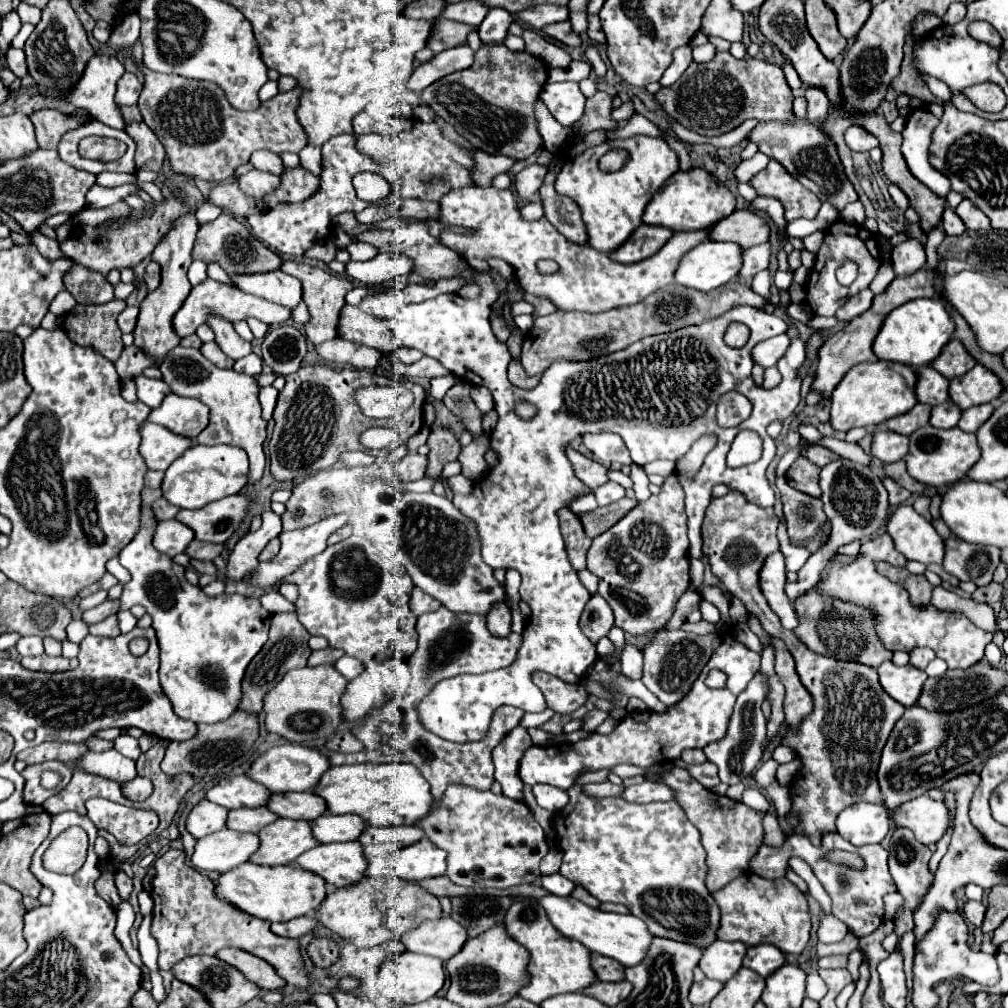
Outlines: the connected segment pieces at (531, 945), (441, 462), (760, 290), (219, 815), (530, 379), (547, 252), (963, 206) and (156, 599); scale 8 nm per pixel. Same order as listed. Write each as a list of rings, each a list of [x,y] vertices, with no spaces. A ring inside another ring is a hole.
[[[535,898],[517,900],[505,914],[505,926],[509,936],[531,952],[531,962],[529,962],[531,984],[527,988],[521,988],[519,992],[521,998],[533,1004],[541,1004],[551,996],[565,992],[581,992],[589,984],[597,982],[597,976],[591,968],[591,952],[583,944],[563,936],[551,924],[551,920],[547,920],[547,914],[543,912],[543,908],[539,908],[539,902]]]
[[[435,428],[429,434],[427,440],[431,452],[429,452],[429,464],[427,464],[427,476],[431,478],[439,478],[441,470],[447,462],[457,460],[461,446],[457,442],[457,438],[447,430],[447,428]]]
[[[765,270],[765,272],[759,272],[755,278],[753,278],[753,284],[751,284],[751,290],[755,292],[755,294],[759,294],[759,296],[763,296],[767,302],[769,302],[769,296],[771,296],[771,292],[769,292],[769,288],[771,288],[771,284],[773,284],[773,278],[771,278],[771,274],[769,274],[769,270]]]
[[[201,800],[189,814],[187,818],[187,830],[195,838],[203,838],[211,832],[217,832],[225,826],[227,822],[227,808],[211,804],[209,800]]]
[[[511,360],[511,364],[509,364],[509,380],[511,380],[515,386],[521,386],[521,388],[533,388],[533,386],[539,384],[541,376],[539,376],[539,374],[537,374],[537,376],[529,376],[529,374],[523,370],[523,366],[521,366],[519,360]]]
[[[461,188],[451,190],[441,200],[441,222],[473,228],[473,236],[459,236],[445,232],[441,242],[465,260],[469,258],[503,258],[515,268],[515,276],[525,292],[545,296],[553,300],[559,310],[579,310],[579,312],[605,312],[617,306],[631,306],[641,302],[645,296],[669,286],[673,282],[679,260],[697,244],[709,240],[711,228],[695,232],[677,232],[673,238],[651,258],[635,264],[619,264],[591,246],[579,246],[563,238],[547,218],[523,220],[519,212],[519,198],[513,190],[497,188]],[[551,258],[559,264],[557,274],[537,272],[537,260]]]
[[[963,198],[963,202],[955,208],[955,212],[957,212],[959,218],[963,218],[963,222],[969,230],[987,230],[987,228],[991,228],[989,218],[977,206],[973,206],[967,198]]]
[[[141,506],[139,532],[119,552],[119,564],[131,574],[131,582],[123,588],[119,606],[127,610],[129,604],[139,604],[153,618],[153,630],[157,632],[161,648],[159,678],[175,714],[197,724],[227,720],[239,706],[245,668],[267,642],[271,616],[255,598],[237,594],[209,598],[185,578],[181,582],[177,574],[185,572],[183,566],[175,566],[173,560],[161,560],[163,554],[151,544],[155,528],[157,516],[153,508]]]

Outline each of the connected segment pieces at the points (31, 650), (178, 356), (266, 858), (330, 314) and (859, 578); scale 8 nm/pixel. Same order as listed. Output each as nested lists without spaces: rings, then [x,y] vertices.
[[[23,636],[15,648],[21,656],[39,656],[43,654],[43,640],[39,636]]]
[[[177,346],[171,350],[161,366],[161,378],[171,386],[173,394],[177,396],[189,396],[197,398],[203,404],[209,406],[209,426],[197,436],[197,444],[233,444],[241,446],[249,454],[249,484],[261,480],[263,468],[265,468],[265,454],[263,454],[263,440],[265,440],[265,428],[267,422],[261,416],[261,404],[259,404],[259,384],[253,376],[239,374],[235,370],[221,370],[215,364],[209,364],[209,360],[195,348],[183,348]]]
[[[277,818],[259,832],[259,838],[261,846],[251,856],[251,862],[263,866],[291,864],[299,854],[319,844],[315,836],[311,836],[311,822],[289,818]]]
[[[285,260],[283,266],[281,266],[283,272],[295,276],[301,280],[303,284],[303,300],[307,304],[307,310],[311,314],[311,320],[309,324],[305,324],[305,334],[307,338],[317,346],[325,340],[333,340],[339,336],[337,328],[339,328],[339,312],[341,308],[345,306],[345,294],[349,290],[353,290],[353,284],[351,280],[347,278],[339,278],[339,276],[333,276],[329,272],[323,272],[321,268],[315,268],[315,266],[309,266],[309,264],[303,264],[303,262],[293,262],[293,260]]]
[[[885,533],[861,545],[859,557],[853,564],[829,564],[817,584],[821,588],[821,594],[855,602],[873,610],[877,620],[877,634],[885,648],[893,652],[909,652],[917,646],[929,646],[935,650],[937,658],[943,658],[949,664],[951,670],[967,670],[983,660],[985,646],[991,642],[991,632],[977,628],[967,616],[959,612],[941,612],[931,604],[925,608],[915,608],[909,602],[909,594],[905,588],[889,582],[885,576],[875,572],[875,560],[885,560],[897,567],[905,567],[907,564],[907,559],[899,554],[892,538]]]

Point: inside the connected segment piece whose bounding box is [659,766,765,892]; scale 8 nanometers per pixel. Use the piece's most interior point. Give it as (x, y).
(731, 832)

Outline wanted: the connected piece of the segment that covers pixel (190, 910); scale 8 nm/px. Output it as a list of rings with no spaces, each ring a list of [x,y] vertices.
[[[169,850],[155,860],[157,874],[151,882],[153,886],[153,926],[151,934],[159,944],[159,970],[171,970],[179,960],[195,954],[215,954],[221,948],[233,946],[247,950],[265,962],[269,962],[287,984],[303,990],[309,988],[313,978],[305,972],[303,956],[299,952],[299,940],[275,936],[269,930],[267,920],[247,916],[239,912],[233,904],[223,902],[215,894],[215,884],[199,870],[185,864],[183,850]]]

